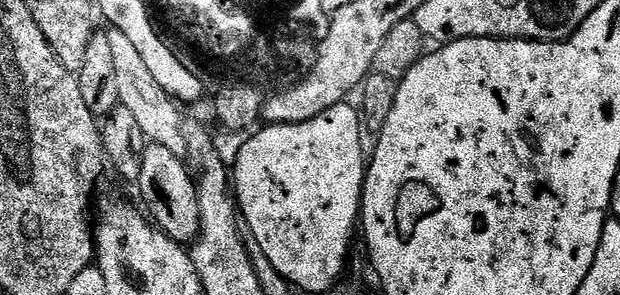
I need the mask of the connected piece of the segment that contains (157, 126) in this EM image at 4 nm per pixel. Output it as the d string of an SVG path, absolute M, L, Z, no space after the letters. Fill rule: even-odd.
M115 29L107 31L114 59L114 77L118 80L118 96L120 105L128 109L138 119L145 138L151 144L162 144L162 148L170 148L170 152L184 156L188 153L186 125L180 115L177 99L163 90L162 85L154 80L153 73L146 68L141 54L134 48L133 42L125 33Z

